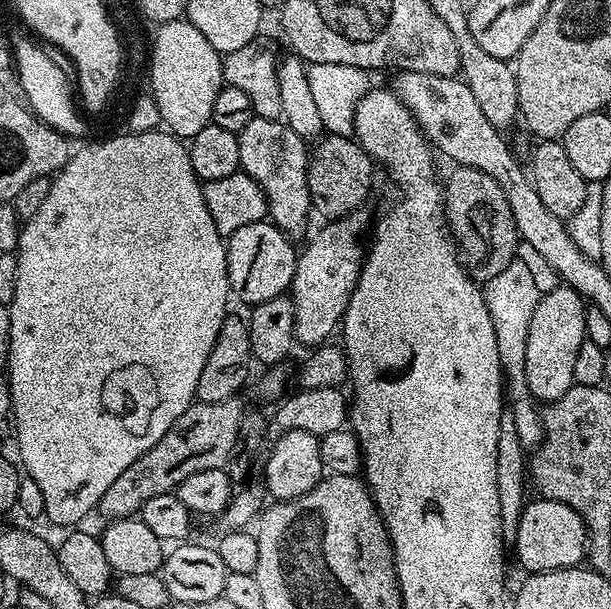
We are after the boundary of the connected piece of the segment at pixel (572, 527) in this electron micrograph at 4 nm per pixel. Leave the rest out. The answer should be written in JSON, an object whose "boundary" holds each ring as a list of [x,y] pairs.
{"boundary":[[[526,500],[525,510],[521,512],[515,542],[518,563],[529,575],[578,568],[586,560],[589,543],[589,534],[585,532],[583,519],[574,509],[567,507],[567,503],[536,500]]]}

